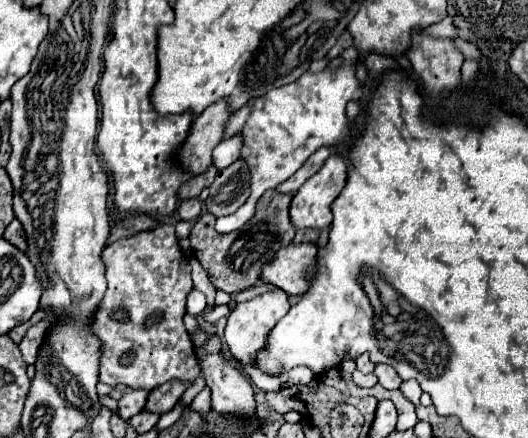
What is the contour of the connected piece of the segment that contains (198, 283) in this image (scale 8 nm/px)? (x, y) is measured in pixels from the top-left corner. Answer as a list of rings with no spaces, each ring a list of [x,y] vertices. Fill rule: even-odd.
[[[191,258],[189,264],[191,266],[193,288],[201,291],[206,296],[207,305],[215,306],[216,289],[210,282],[207,272],[196,258]]]

